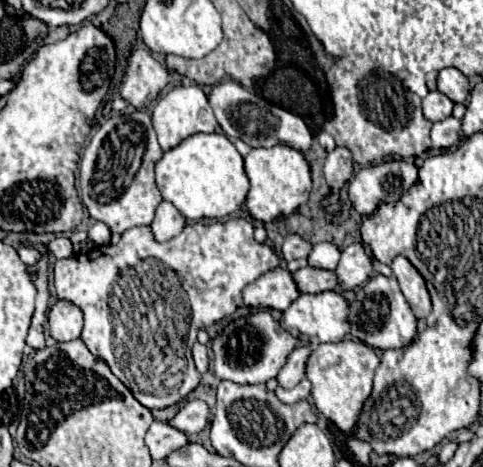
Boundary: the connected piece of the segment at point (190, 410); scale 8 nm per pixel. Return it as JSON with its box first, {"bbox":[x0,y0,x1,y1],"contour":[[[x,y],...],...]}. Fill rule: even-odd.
{"bbox":[171,400,209,432],"contour":[[[203,400],[187,402],[171,424],[181,432],[203,432],[209,422],[209,406]]]}

